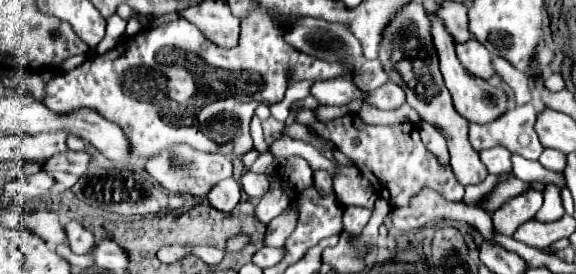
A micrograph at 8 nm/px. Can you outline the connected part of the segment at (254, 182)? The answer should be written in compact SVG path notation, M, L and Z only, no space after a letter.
M249 170L241 178L241 186L249 196L261 198L269 190L270 181L266 174L256 174Z

